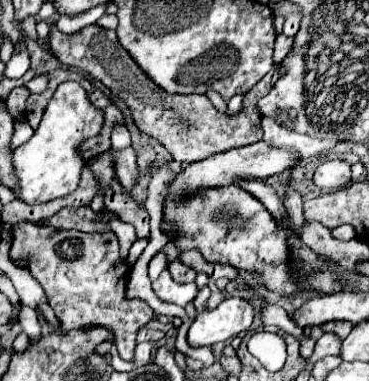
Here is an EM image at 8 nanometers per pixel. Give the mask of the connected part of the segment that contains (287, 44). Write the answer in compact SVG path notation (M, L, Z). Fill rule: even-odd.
M277 36L277 40L275 40L275 54L273 54L273 60L279 64L287 54L289 54L289 50L291 50L291 46L293 46L293 38L287 38L287 36Z

